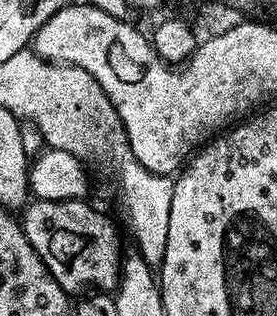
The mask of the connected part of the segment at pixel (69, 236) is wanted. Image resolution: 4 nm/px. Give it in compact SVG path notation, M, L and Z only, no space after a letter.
M80 198L78 200L31 200L24 208L20 217L23 233L27 237L30 245L34 247L34 251L38 253L44 265L48 267L48 271L52 273L52 277L56 279L59 286L62 286L67 293L74 293L80 291L83 287L92 287L88 289L95 289L98 291L112 291L120 282L120 268L123 265L124 250L122 251L122 243L120 235L115 225L100 211L96 211L92 206L88 205L88 201Z

